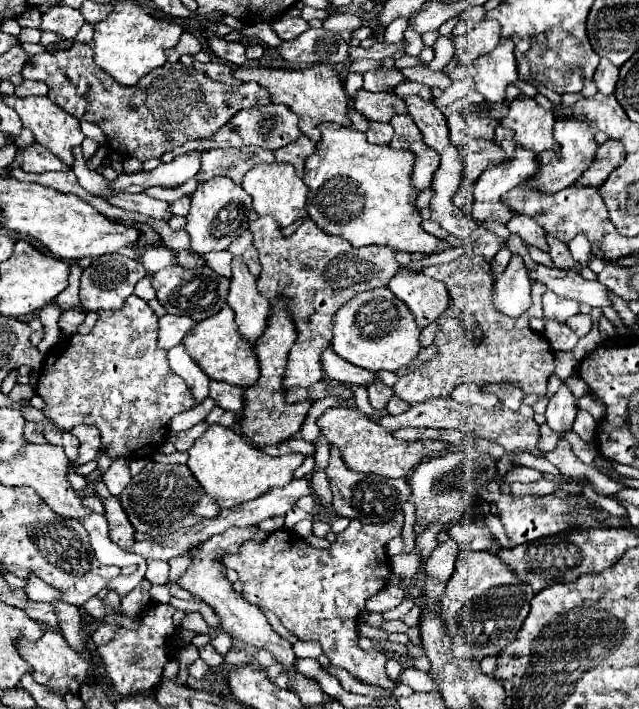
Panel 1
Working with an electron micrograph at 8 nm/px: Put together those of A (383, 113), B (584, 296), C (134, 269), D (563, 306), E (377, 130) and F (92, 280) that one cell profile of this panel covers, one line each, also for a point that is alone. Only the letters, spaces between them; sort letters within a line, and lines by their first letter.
A
B
C F
D
E

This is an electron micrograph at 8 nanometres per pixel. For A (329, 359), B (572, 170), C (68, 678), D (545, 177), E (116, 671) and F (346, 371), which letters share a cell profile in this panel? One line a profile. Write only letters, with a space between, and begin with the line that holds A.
A F
B D
C
E

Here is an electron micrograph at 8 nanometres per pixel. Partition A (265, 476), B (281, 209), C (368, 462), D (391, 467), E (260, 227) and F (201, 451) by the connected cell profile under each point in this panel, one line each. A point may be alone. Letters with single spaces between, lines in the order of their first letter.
A F
B
C D
E

